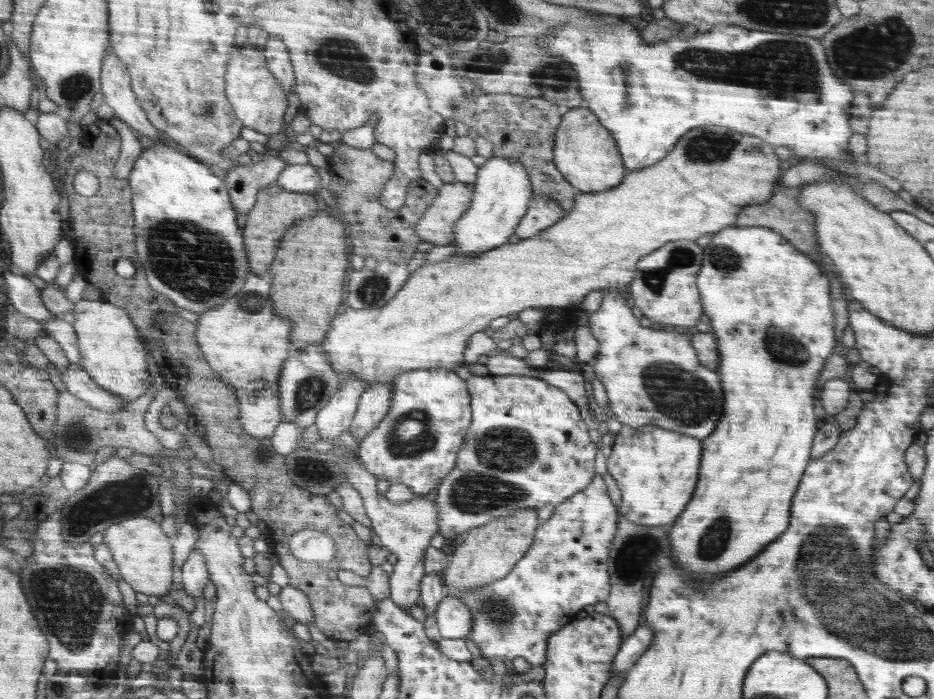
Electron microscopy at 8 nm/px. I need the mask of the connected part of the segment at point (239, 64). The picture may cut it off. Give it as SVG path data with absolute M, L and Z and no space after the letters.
M244 46L242 52L233 54L232 66L228 72L227 92L235 111L248 128L253 128L265 135L276 134L282 130L284 110L286 110L286 96L281 82L274 80L274 76L266 70L265 54L260 54L254 46Z

